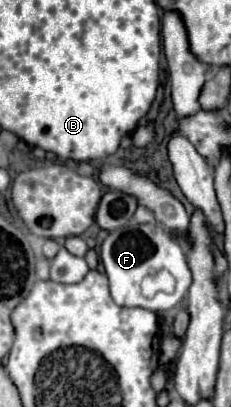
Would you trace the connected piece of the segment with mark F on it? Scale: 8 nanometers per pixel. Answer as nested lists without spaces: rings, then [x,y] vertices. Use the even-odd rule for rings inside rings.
[[[132,223],[128,227],[108,233],[108,237],[102,241],[102,247],[100,247],[100,259],[104,265],[106,277],[110,281],[112,299],[122,307],[168,311],[168,309],[174,309],[184,299],[188,287],[192,285],[192,273],[186,263],[186,255],[180,241],[168,229],[162,229],[158,223],[146,223],[146,225]],[[160,269],[166,269],[176,277],[176,291],[172,295],[156,293],[152,299],[146,299],[140,293],[140,283],[144,277],[156,275]]]

